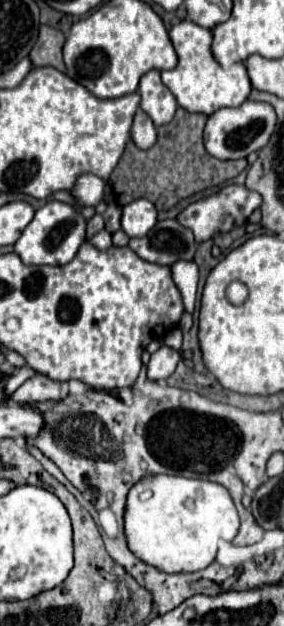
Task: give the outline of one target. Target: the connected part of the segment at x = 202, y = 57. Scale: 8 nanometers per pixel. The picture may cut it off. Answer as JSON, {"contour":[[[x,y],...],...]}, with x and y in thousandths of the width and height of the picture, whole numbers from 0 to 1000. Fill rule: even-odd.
{"contour":[[[669,30],[634,34],[599,46],[599,62],[627,85],[627,104],[599,113],[570,113],[570,133],[613,149],[634,171],[669,181],[746,184],[782,171],[845,171],[880,145],[887,133],[859,101],[824,101],[810,110],[789,110],[746,88],[746,50],[718,46]]]}

